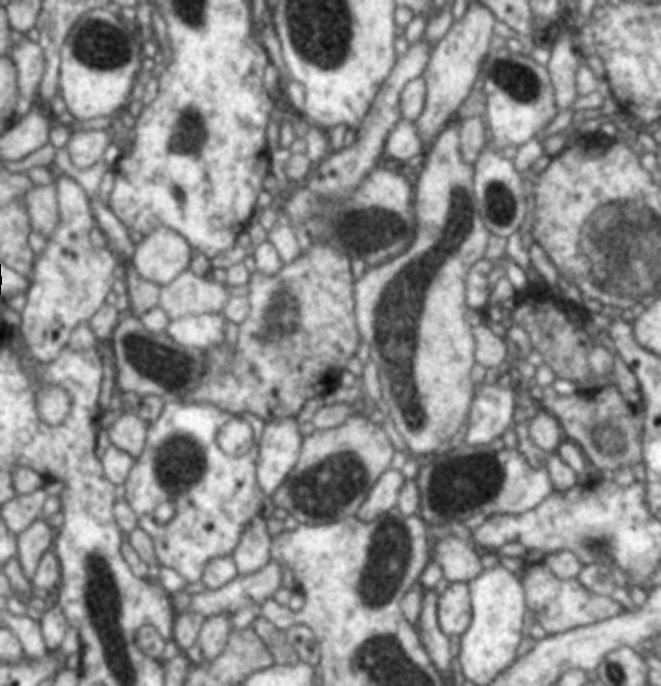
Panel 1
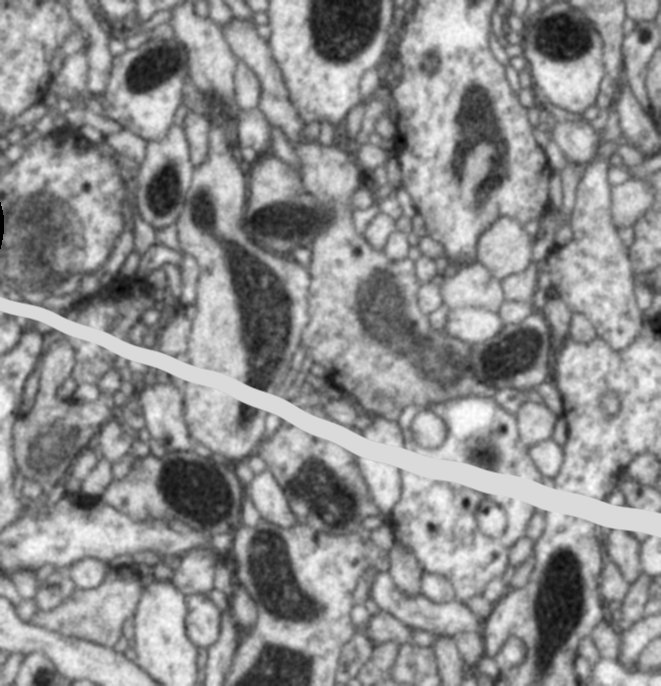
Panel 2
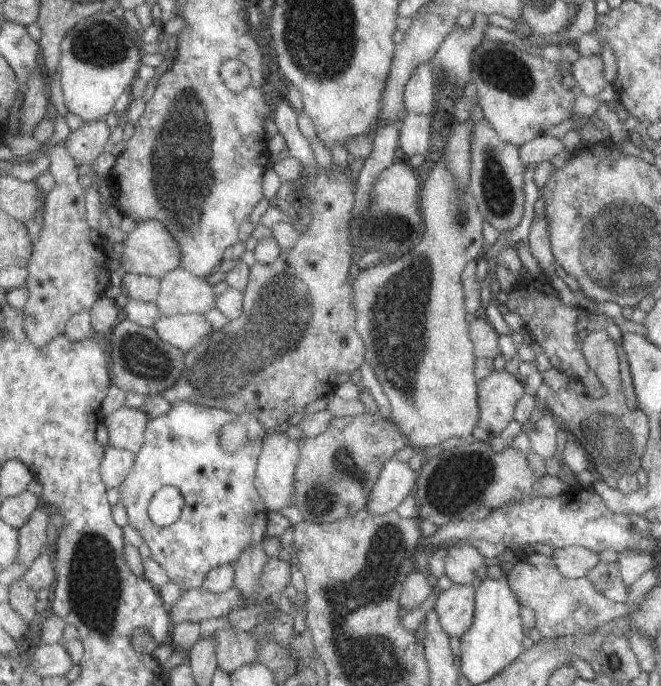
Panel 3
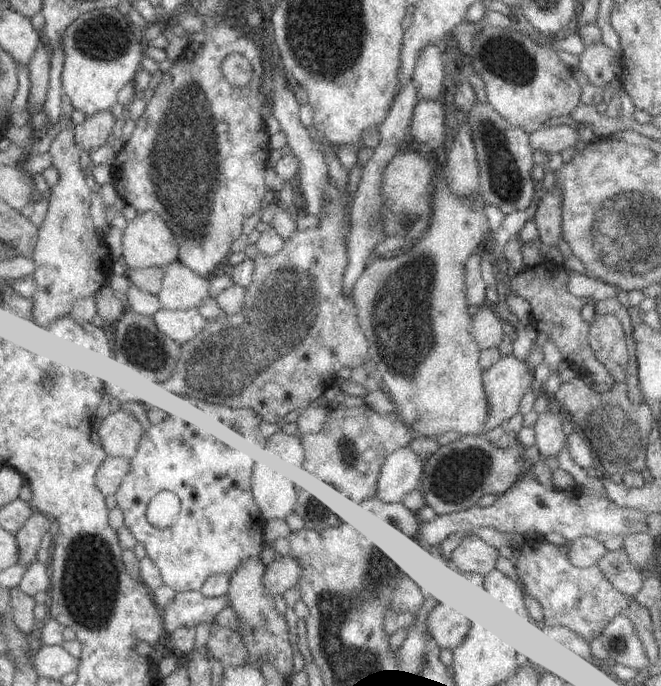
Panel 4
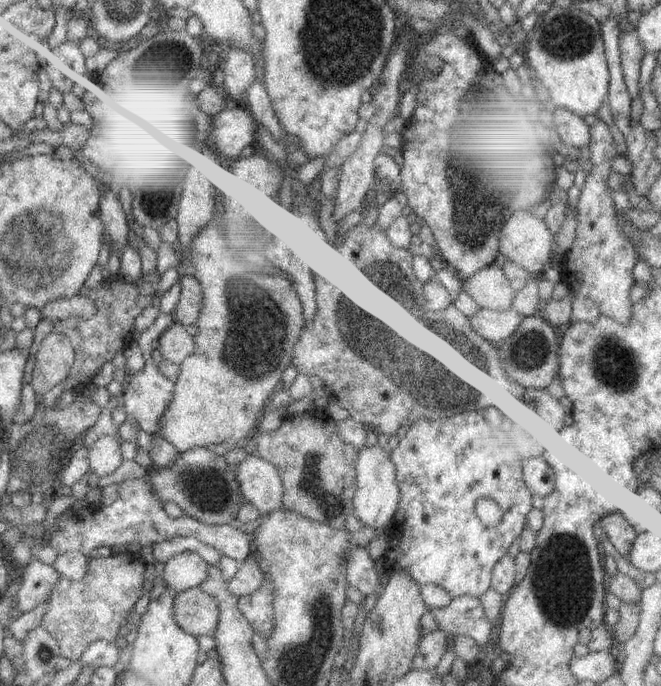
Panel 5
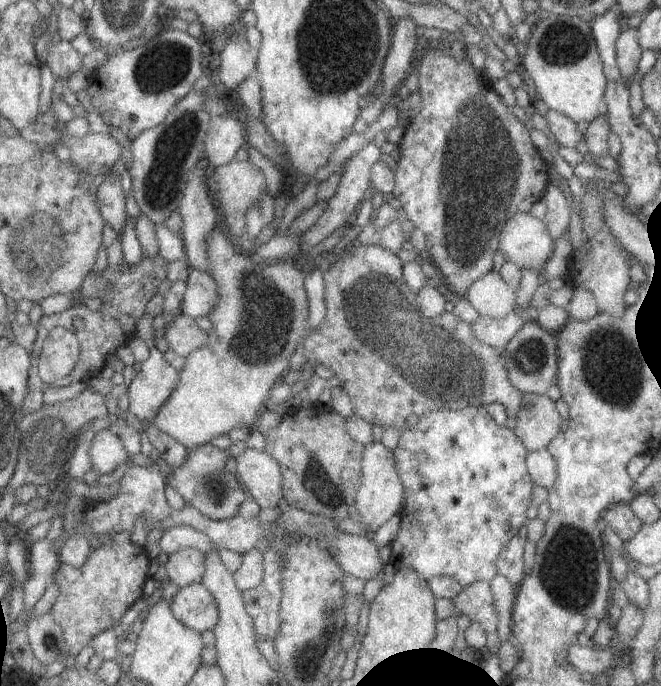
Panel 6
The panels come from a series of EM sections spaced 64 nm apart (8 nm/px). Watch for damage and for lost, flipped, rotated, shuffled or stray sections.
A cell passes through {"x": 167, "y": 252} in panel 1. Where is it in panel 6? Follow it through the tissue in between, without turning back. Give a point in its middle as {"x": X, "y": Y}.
{"x": 523, "y": 240}

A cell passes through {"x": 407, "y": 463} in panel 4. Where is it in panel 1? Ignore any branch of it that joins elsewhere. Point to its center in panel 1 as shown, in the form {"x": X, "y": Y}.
{"x": 384, "y": 496}

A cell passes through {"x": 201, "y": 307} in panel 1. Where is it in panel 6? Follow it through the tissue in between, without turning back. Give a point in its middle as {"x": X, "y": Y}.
{"x": 488, "y": 296}

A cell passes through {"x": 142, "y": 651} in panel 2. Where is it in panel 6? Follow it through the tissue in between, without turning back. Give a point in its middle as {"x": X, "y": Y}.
{"x": 168, "y": 654}

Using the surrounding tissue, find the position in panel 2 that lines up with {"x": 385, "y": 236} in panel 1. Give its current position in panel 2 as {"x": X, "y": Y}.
{"x": 277, "y": 229}

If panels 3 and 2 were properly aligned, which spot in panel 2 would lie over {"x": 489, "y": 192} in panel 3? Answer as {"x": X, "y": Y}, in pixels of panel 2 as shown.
{"x": 173, "y": 186}

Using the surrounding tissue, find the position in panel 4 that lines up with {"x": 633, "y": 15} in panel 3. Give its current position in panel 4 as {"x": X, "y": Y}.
{"x": 637, "y": 8}

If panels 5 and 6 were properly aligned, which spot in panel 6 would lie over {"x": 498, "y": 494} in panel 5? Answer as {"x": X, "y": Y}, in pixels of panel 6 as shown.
{"x": 504, "y": 486}

